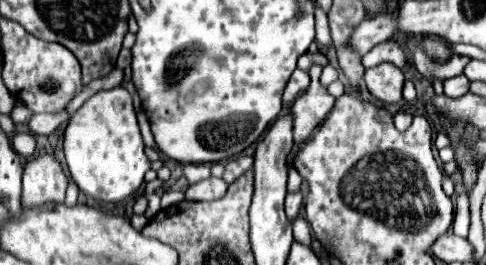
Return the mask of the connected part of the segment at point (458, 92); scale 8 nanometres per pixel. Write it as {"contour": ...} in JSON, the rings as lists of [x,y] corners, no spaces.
{"contour":[[[458,75],[458,77],[452,77],[452,79],[444,81],[444,95],[462,97],[464,93],[468,93],[468,87],[470,87],[468,77],[466,75]]]}

